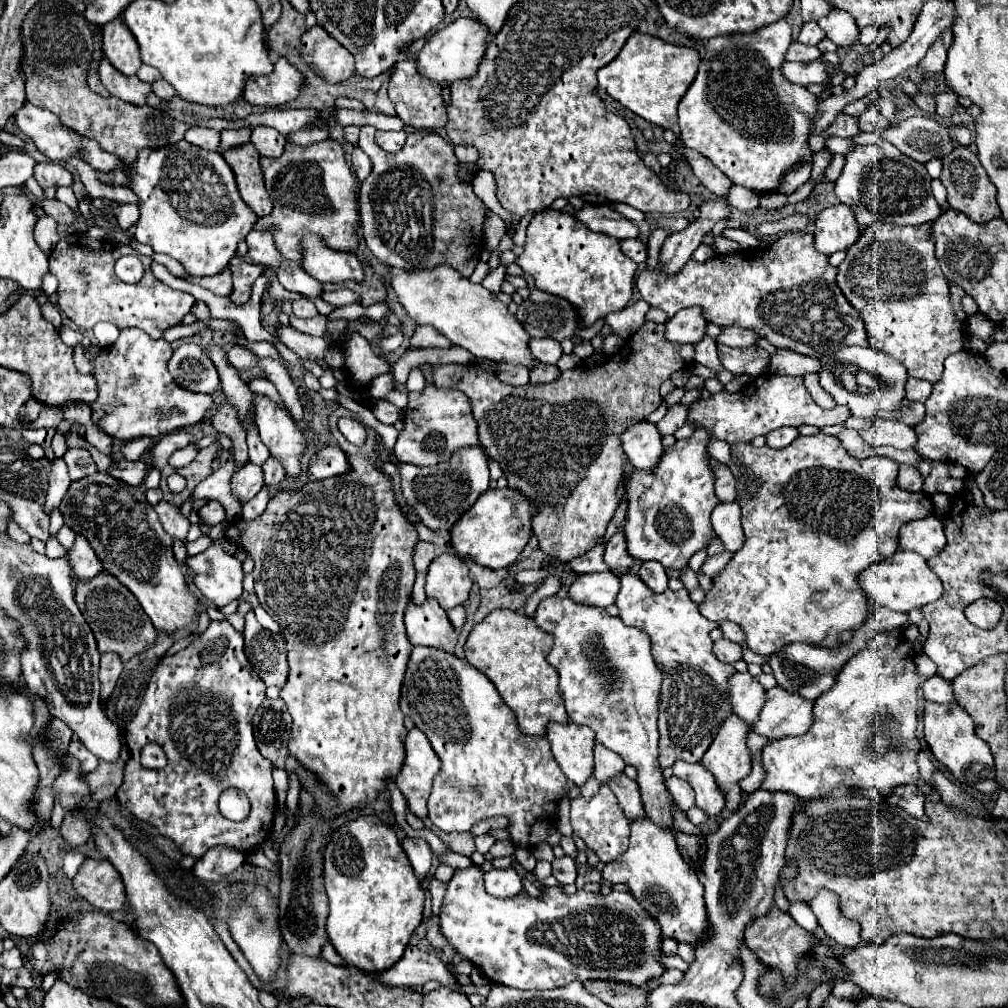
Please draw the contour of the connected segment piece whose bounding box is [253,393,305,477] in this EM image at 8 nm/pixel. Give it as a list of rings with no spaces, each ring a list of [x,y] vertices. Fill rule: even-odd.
[[[253,395],[255,423],[259,427],[261,441],[267,445],[271,455],[279,459],[289,477],[301,473],[299,459],[305,451],[303,433],[297,429],[283,405],[271,401],[267,395]]]

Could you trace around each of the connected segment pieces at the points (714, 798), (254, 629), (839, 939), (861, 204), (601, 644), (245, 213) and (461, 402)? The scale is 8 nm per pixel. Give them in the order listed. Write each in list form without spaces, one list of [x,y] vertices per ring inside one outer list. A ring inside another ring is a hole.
[[[675,761],[673,765],[673,775],[679,779],[685,779],[697,795],[697,807],[707,811],[709,817],[715,817],[721,813],[725,807],[725,797],[719,785],[715,785],[715,777],[711,771],[707,771],[701,763],[687,763],[687,761]]]
[[[249,611],[245,617],[245,655],[253,669],[259,673],[265,685],[283,687],[287,681],[287,655],[285,655],[285,641],[263,629],[255,619],[255,613]]]
[[[827,889],[819,891],[819,895],[811,901],[811,909],[817,915],[817,921],[827,933],[827,937],[831,937],[835,943],[843,947],[857,947],[861,943],[861,927],[841,915],[839,899],[835,893]]]
[[[879,145],[855,147],[847,155],[841,177],[835,183],[835,193],[841,203],[849,203],[857,215],[863,219],[863,227],[877,221],[889,225],[923,225],[941,215],[939,203],[931,193],[931,177],[925,165],[911,161],[899,149],[891,147],[891,159]]]
[[[557,595],[545,597],[539,603],[535,623],[555,635],[547,661],[559,673],[559,691],[563,693],[569,719],[591,727],[599,743],[619,753],[627,765],[637,767],[637,783],[647,817],[671,829],[673,797],[667,793],[657,763],[661,671],[655,665],[647,633],[623,625],[619,617],[611,617],[605,609],[579,605],[577,601],[569,601],[569,597],[561,599]]]
[[[185,139],[165,149],[155,151],[143,149],[139,153],[137,165],[133,167],[133,171],[129,171],[129,175],[131,175],[129,187],[137,193],[141,211],[135,239],[139,243],[151,245],[155,253],[165,253],[175,261],[181,261],[183,269],[189,275],[195,277],[217,275],[231,261],[231,257],[237,255],[237,243],[245,239],[245,235],[253,229],[253,223],[257,221],[257,215],[243,203],[237,191],[233,171],[225,163],[225,159],[217,151],[199,149],[187,143]]]
[[[427,385],[423,393],[409,393],[409,403],[403,413],[405,429],[399,433],[395,443],[395,455],[401,463],[437,465],[441,461],[447,461],[453,451],[479,443],[477,423],[471,413],[471,401],[461,391]]]

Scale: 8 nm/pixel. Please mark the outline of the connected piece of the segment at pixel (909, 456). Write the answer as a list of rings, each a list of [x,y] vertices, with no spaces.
[[[881,446],[875,449],[878,455],[885,455],[897,463],[905,463],[905,465],[919,465],[923,461],[923,457],[919,457],[919,453],[913,453],[913,449],[909,451],[897,451],[897,449],[891,449],[889,446]]]

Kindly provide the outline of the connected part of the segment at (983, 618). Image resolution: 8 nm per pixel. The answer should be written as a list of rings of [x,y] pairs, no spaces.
[[[979,599],[965,609],[965,615],[973,625],[983,629],[993,629],[1001,619],[1001,607],[991,599]]]

